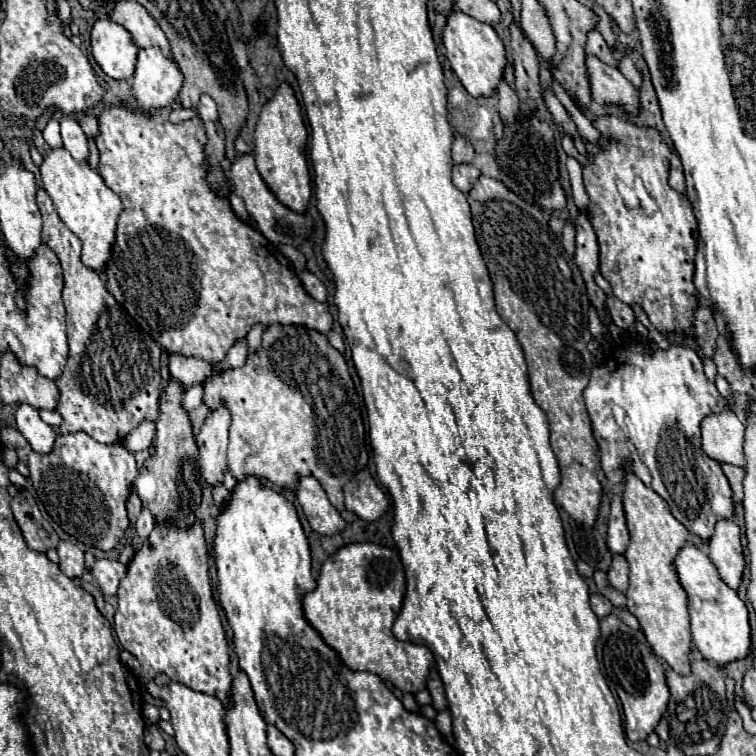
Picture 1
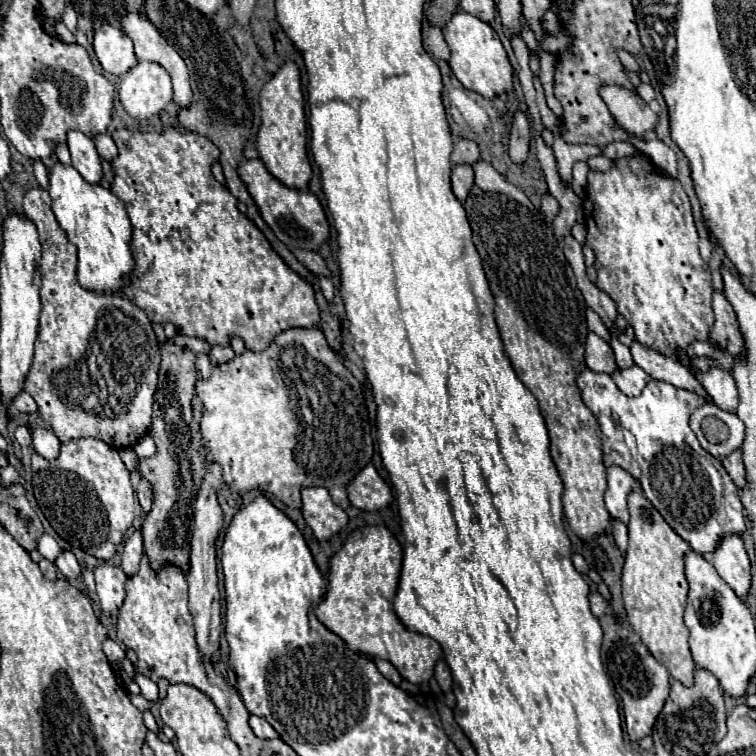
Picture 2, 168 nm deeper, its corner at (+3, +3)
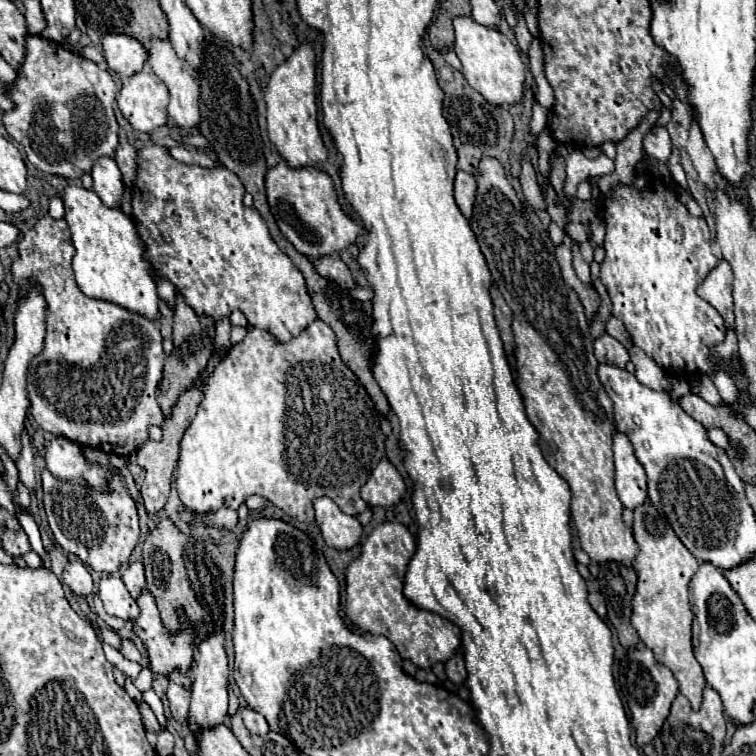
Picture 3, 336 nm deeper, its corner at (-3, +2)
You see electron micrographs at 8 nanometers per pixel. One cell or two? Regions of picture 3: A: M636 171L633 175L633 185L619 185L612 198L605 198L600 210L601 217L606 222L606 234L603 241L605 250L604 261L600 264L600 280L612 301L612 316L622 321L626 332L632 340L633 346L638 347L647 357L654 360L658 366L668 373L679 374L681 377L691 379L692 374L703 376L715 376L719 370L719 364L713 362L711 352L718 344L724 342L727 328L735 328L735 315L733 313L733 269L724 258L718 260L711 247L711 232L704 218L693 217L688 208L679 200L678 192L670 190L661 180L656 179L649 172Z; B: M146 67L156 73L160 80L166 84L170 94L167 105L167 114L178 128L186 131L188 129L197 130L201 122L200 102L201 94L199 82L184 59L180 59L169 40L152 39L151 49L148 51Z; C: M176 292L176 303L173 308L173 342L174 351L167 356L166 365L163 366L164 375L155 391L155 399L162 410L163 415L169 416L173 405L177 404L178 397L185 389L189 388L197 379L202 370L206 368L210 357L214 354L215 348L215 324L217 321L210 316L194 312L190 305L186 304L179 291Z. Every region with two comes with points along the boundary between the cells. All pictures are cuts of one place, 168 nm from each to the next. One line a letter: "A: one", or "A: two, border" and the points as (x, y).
A: two, border (718, 260), (705, 275), (696, 292), (723, 318), (726, 328)
B: one
C: one

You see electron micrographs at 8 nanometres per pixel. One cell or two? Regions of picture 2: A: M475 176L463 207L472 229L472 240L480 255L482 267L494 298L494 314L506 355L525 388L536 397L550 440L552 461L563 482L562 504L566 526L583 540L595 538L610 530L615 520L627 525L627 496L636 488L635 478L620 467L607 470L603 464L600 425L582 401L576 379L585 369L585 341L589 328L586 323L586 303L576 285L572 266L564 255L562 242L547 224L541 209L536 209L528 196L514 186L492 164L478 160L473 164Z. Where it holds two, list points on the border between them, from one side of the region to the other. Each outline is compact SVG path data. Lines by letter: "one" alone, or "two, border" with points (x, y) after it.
A: two, border (606, 470), (603, 494), (604, 507), (612, 521)

